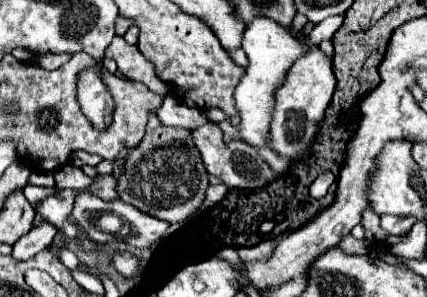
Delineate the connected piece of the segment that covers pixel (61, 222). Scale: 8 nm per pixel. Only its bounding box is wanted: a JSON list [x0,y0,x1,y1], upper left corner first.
[34,188,92,241]

